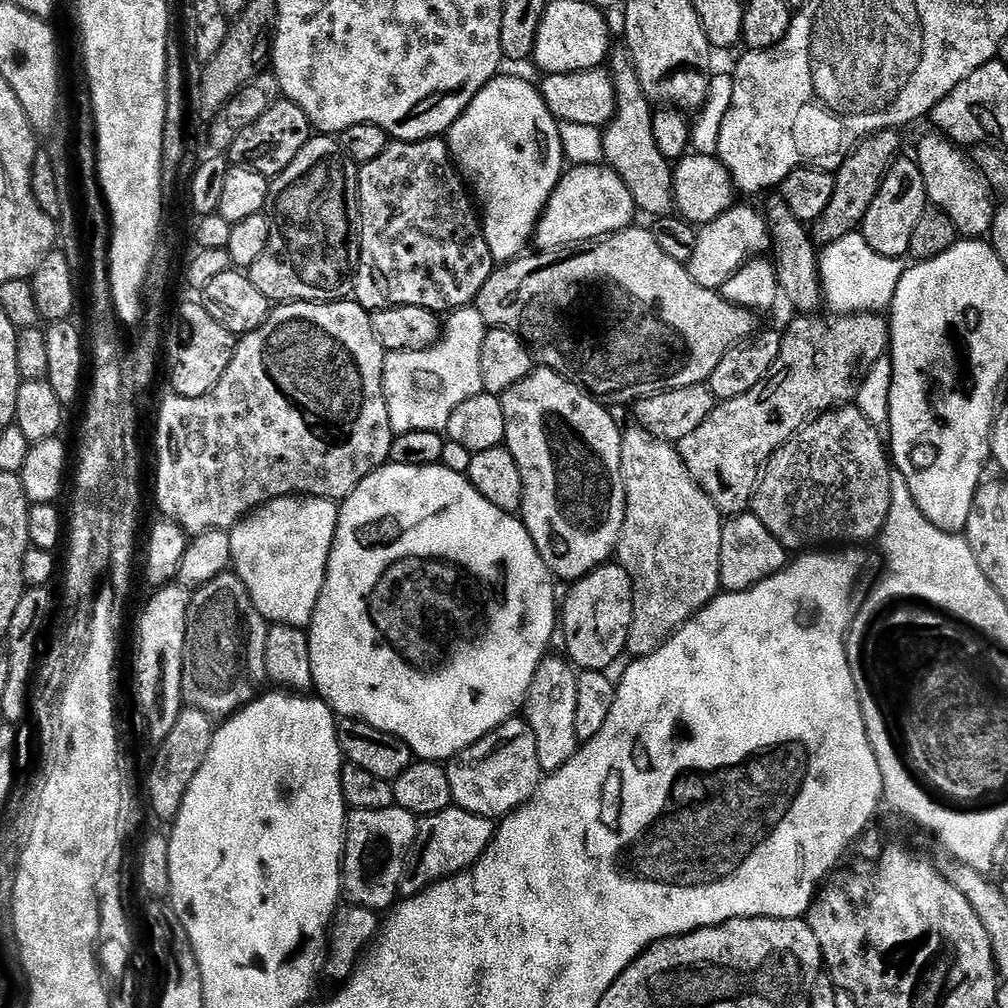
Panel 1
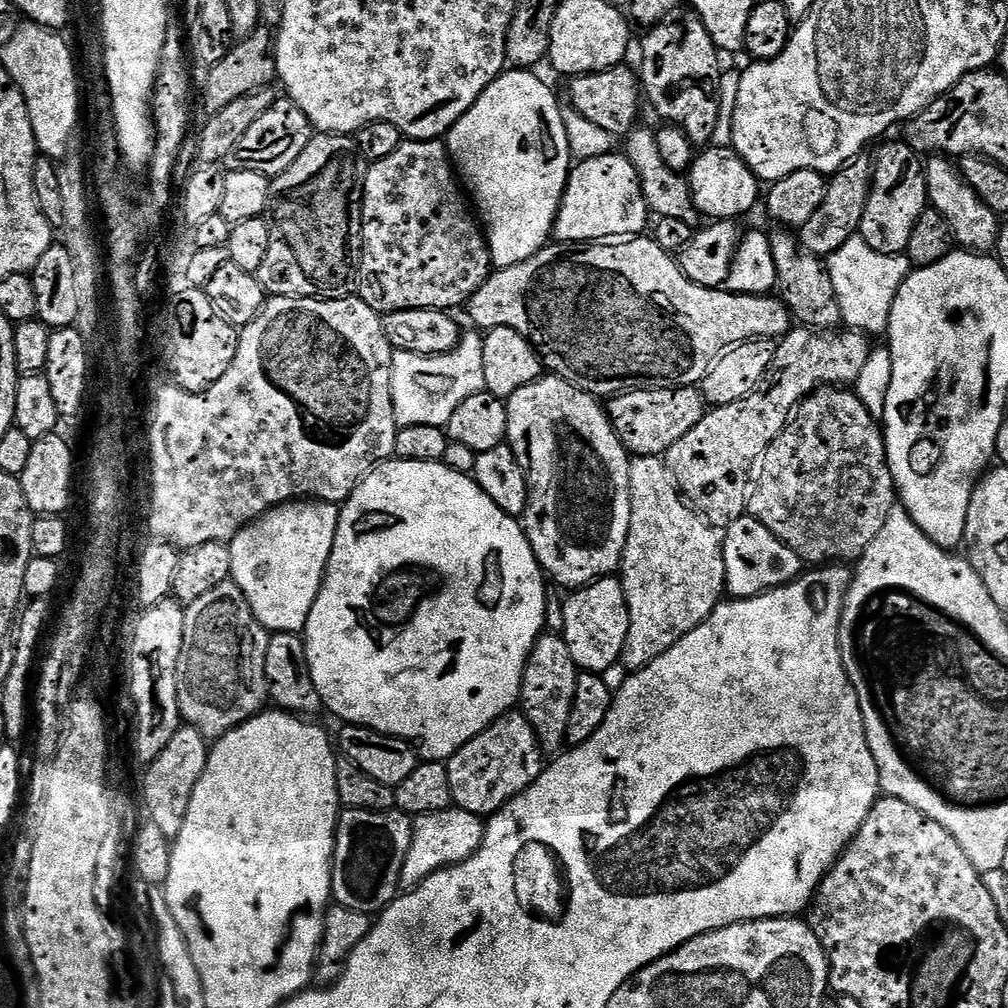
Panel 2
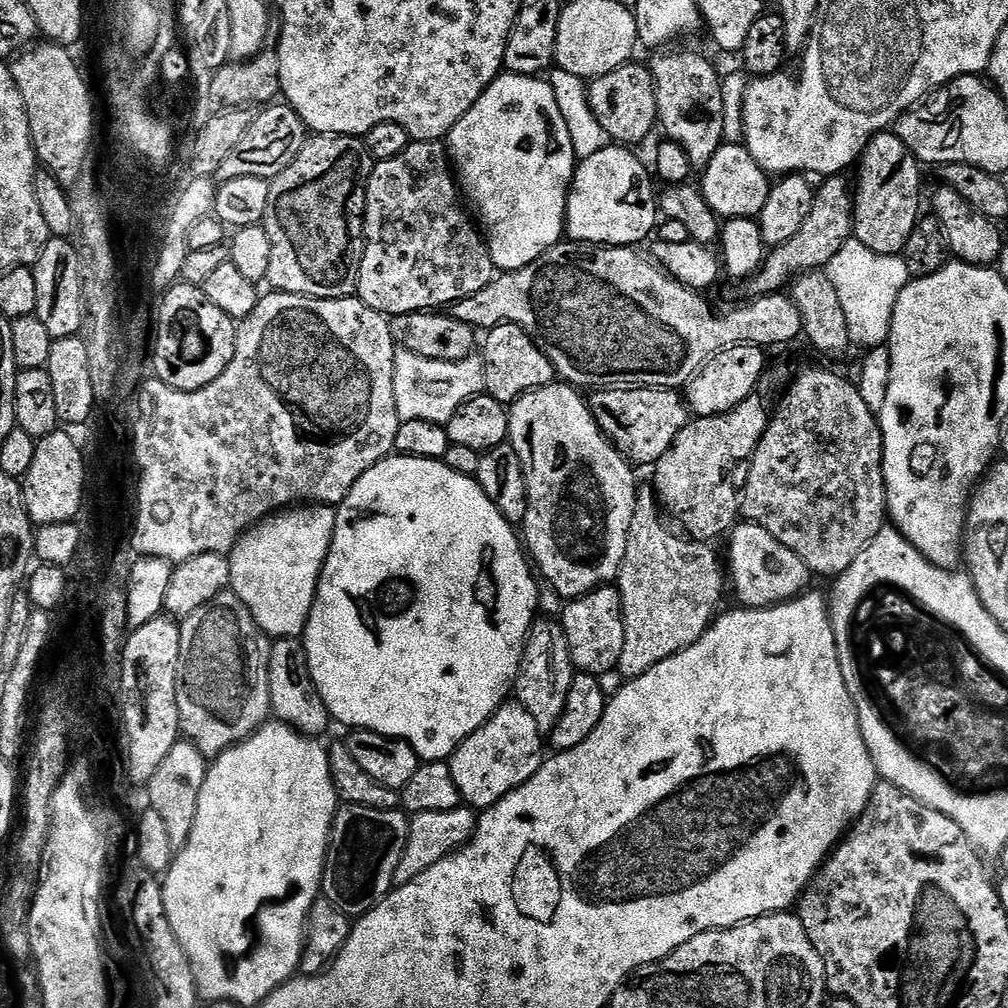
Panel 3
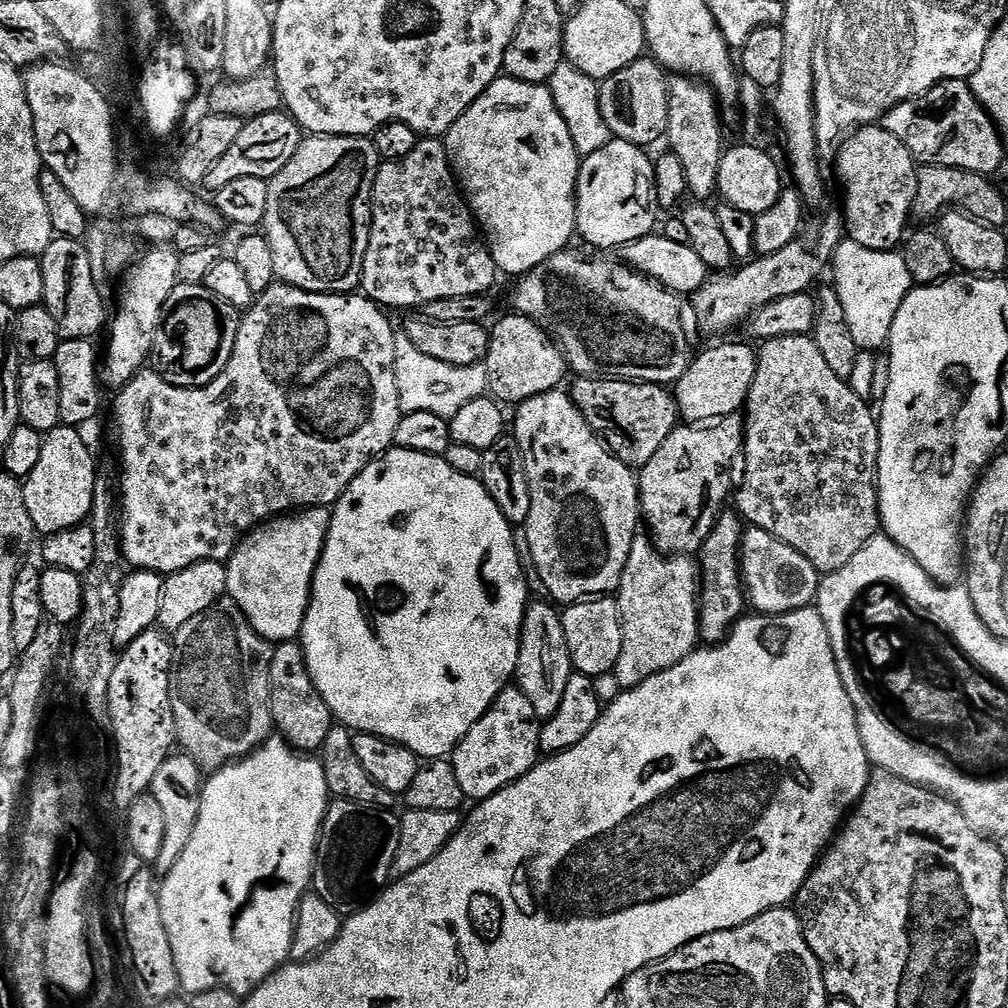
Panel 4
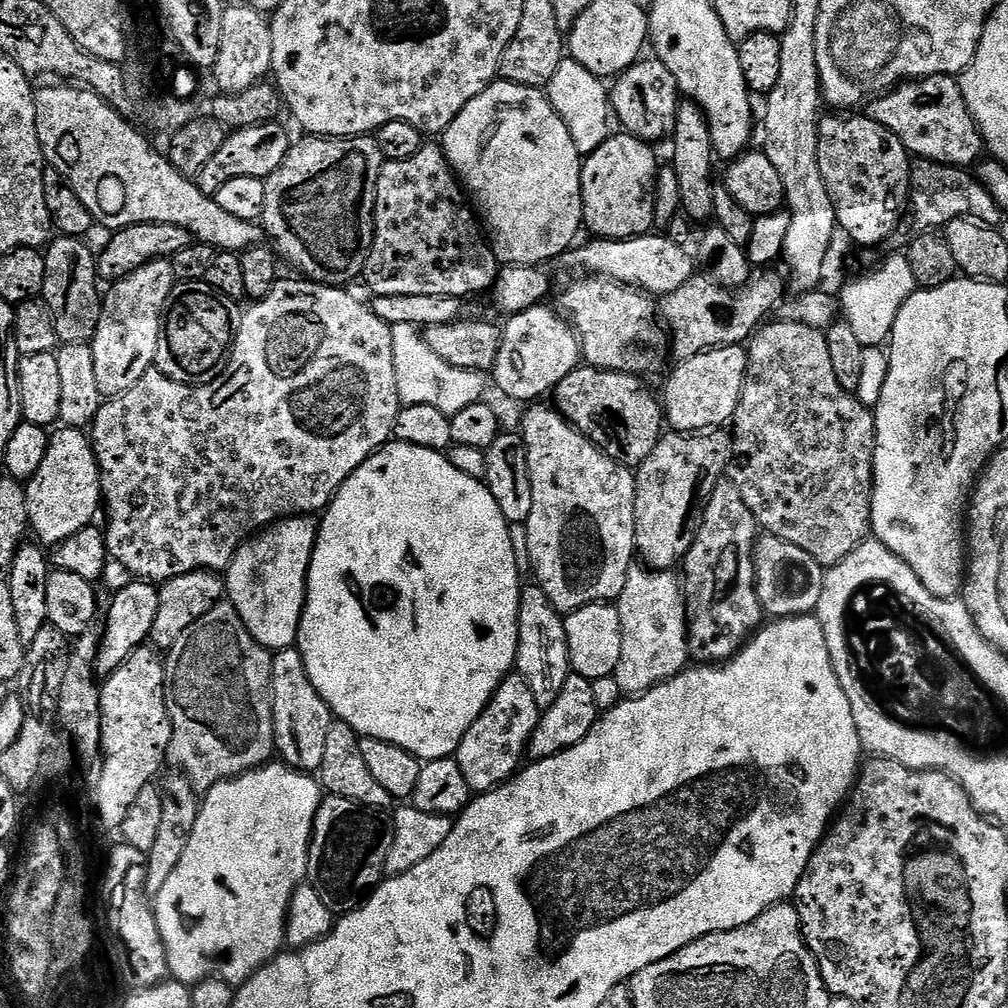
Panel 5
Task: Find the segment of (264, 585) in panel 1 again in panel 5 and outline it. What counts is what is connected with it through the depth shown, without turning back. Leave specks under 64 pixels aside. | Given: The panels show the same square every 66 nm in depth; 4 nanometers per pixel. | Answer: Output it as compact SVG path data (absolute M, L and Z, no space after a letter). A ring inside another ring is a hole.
M290 516L286 520L277 520L276 523L268 525L267 528L256 533L255 536L247 539L241 544L240 549L234 554L232 565L226 570L226 596L230 603L234 606L234 610L238 610L238 614L242 618L242 622L246 626L246 630L250 630L252 637L259 642L263 648L269 650L279 650L282 648L290 648L295 645L296 635L298 634L298 626L302 618L302 610L304 609L304 595L308 592L308 567L312 561L312 551L316 545L316 529L317 521L312 516Z

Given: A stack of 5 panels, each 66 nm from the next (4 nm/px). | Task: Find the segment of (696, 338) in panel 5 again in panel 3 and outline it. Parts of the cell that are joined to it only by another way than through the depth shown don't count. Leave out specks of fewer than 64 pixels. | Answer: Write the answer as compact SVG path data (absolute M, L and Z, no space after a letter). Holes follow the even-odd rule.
M844 174L829 176L821 179L819 183L815 189L810 214L807 215L806 222L802 222L802 227L798 229L798 234L794 234L794 238L790 238L790 242L771 249L765 255L762 266L747 280L746 288L748 288L749 293L747 295L749 297L775 296L777 293L783 293L791 285L792 281L802 275L803 272L827 269L828 263L834 258L834 254L838 254L838 250L842 250L842 246L846 246L846 242L853 239L852 210L854 207L854 188L850 183L849 177Z

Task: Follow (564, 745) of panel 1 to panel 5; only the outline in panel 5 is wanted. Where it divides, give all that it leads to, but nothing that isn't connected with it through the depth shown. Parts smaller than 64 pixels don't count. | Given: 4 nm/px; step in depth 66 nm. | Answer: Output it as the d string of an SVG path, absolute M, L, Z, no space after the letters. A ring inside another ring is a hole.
M535 582L525 583L520 589L520 605L518 606L518 650L516 651L515 671L526 678L526 686L534 693L541 710L554 706L558 702L558 694L562 694L562 686L566 686L566 678L572 672L570 654L566 646L566 630L564 616L546 598L546 590L542 590Z

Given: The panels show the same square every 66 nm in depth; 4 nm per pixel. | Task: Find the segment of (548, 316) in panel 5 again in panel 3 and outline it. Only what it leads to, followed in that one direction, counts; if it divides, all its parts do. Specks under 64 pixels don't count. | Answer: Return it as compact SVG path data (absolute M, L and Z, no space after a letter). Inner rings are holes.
M499 324L496 328L487 329L485 336L488 337L482 340L484 392L498 402L511 406L525 392L533 392L535 388L551 384L557 379L550 358L546 358L539 346L518 326Z

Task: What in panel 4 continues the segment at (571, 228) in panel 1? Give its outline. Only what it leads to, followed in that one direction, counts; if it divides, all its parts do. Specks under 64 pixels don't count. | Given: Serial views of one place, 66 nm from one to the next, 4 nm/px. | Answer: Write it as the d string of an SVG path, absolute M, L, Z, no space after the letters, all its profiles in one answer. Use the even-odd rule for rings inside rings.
M613 138L598 154L583 157L580 162L580 173L576 179L576 230L579 239L593 244L596 250L619 250L624 245L653 235L656 224L656 165L653 157L636 144Z

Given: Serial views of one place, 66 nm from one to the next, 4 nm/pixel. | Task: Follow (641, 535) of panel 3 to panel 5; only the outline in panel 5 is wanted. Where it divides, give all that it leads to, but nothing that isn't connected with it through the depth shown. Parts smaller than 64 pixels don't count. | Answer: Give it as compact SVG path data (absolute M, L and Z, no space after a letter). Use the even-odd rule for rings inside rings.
M633 563L626 578L626 586L622 586L622 594L620 599L615 601L615 606L622 622L622 658L618 662L614 683L624 691L625 697L635 698L649 692L654 686L674 678L689 667L688 619L684 609L684 590L681 577L675 571L653 570L643 563Z

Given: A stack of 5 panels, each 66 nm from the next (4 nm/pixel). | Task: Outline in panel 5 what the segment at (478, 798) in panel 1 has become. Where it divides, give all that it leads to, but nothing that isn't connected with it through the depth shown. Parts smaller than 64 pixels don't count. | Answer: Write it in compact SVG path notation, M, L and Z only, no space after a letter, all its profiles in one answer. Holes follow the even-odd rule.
M518 674L505 676L490 698L486 710L482 710L474 726L470 726L462 738L454 757L473 793L493 792L520 771L526 760L528 743L541 715L542 710L534 699L533 691L530 686L526 686L526 678Z

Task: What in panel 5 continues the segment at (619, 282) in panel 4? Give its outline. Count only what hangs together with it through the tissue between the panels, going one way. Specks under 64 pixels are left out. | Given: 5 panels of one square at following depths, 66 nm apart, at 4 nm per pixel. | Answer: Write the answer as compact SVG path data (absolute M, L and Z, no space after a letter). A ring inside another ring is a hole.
M588 274L580 279L584 280L574 281L561 294L559 307L565 313L572 312L570 320L575 327L576 335L580 337L582 360L587 367L601 368L607 372L625 372L631 376L644 378L647 377L647 372L658 371L667 360L670 360L669 333L658 319L657 305L645 293L630 288L627 284L619 284L617 280L608 280L604 276Z

